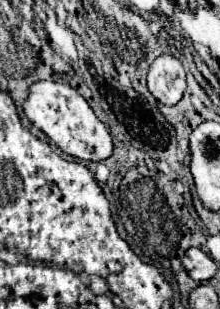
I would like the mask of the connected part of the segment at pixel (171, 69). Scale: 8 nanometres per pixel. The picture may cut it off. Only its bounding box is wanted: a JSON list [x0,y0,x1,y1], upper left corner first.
[147,54,185,106]

